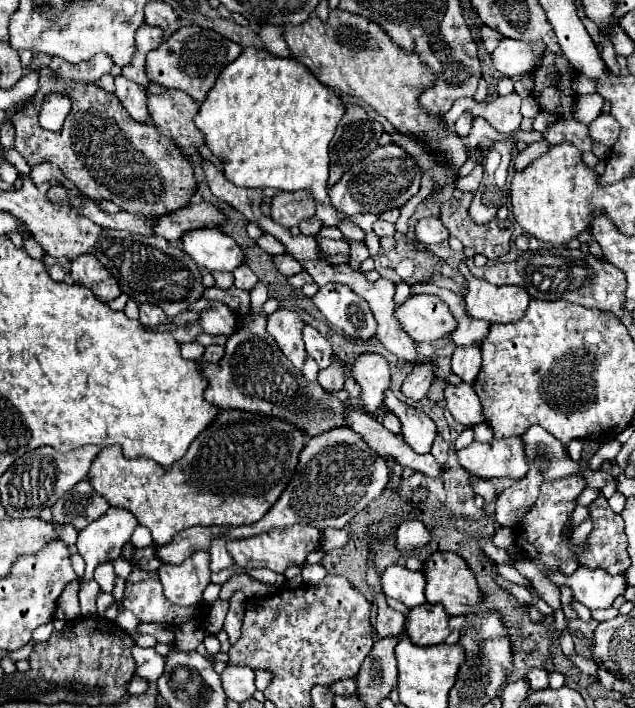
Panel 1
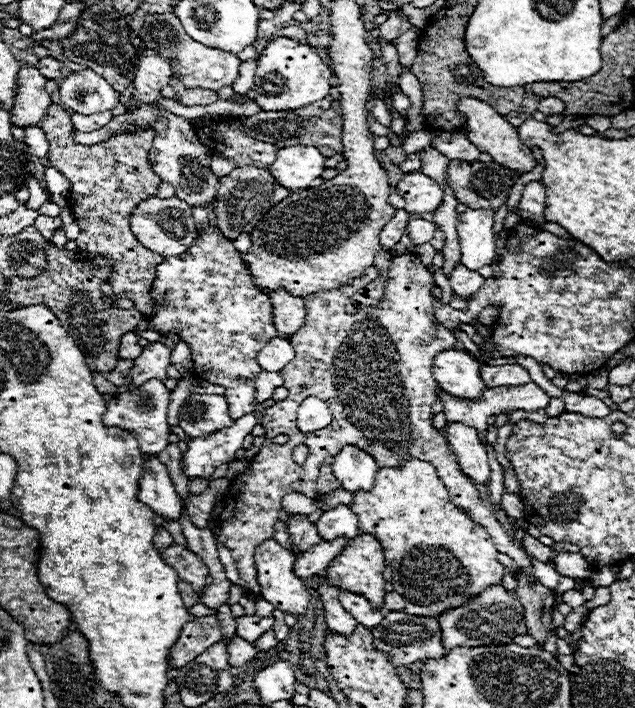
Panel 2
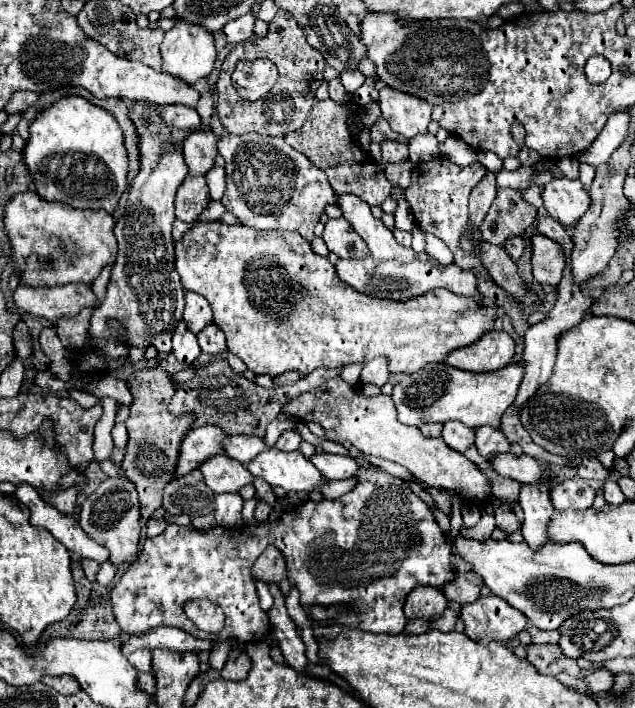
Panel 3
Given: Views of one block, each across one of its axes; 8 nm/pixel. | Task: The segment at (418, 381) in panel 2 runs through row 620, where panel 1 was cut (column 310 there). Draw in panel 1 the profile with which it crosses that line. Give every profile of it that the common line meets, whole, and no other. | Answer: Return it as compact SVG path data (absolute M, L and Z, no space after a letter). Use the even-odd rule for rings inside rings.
M294 524L290 528L274 528L270 532L262 532L252 538L244 540L228 540L226 548L234 560L236 566L240 568L268 568L278 574L284 574L284 570L292 564L304 564L306 556L320 546L320 530Z

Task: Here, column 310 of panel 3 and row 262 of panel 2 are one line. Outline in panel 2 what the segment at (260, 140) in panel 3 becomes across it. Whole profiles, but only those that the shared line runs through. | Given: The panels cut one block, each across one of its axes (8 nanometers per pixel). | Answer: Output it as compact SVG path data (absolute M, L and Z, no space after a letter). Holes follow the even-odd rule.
M208 228L208 232L204 232L202 236L198 236L198 240L194 240L192 248L188 248L188 252L184 256L176 256L176 258L164 258L164 262L156 268L156 280L152 284L152 292L150 292L152 300L156 300L156 318L148 318L148 330L156 330L156 332L168 332L170 328L178 328L178 332L182 334L182 340L190 346L192 350L192 362L194 362L194 376L200 378L200 380L206 380L210 384L218 384L218 386L224 386L226 388L226 400L228 400L228 406L232 408L230 416L232 420L238 420L250 412L256 410L256 404L254 404L254 394L256 394L256 376L262 372L260 364L258 364L258 352L264 348L264 344L268 344L268 340L272 340L272 336L276 336L276 328L272 324L272 306L270 306L270 298L268 294L262 294L256 286L254 286L254 280L248 276L248 272L244 270L242 266L242 260L238 258L238 252L232 248L232 242L228 242L218 230L214 228Z

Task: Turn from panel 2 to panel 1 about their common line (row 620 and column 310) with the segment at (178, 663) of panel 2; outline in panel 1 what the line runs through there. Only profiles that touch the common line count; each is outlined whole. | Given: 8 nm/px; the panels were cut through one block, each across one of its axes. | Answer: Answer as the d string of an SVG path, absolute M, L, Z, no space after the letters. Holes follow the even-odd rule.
M296 190L296 192L276 192L272 198L272 218L274 222L292 228L298 226L302 220L308 220L316 214L314 196L310 190Z

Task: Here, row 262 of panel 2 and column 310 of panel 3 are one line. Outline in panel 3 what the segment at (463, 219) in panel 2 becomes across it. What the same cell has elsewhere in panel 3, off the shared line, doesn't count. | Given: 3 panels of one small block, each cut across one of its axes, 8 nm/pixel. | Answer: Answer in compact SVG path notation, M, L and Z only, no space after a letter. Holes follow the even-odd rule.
M268 448L246 464L252 476L262 478L270 486L282 486L286 492L312 492L326 480L298 450L280 452Z

